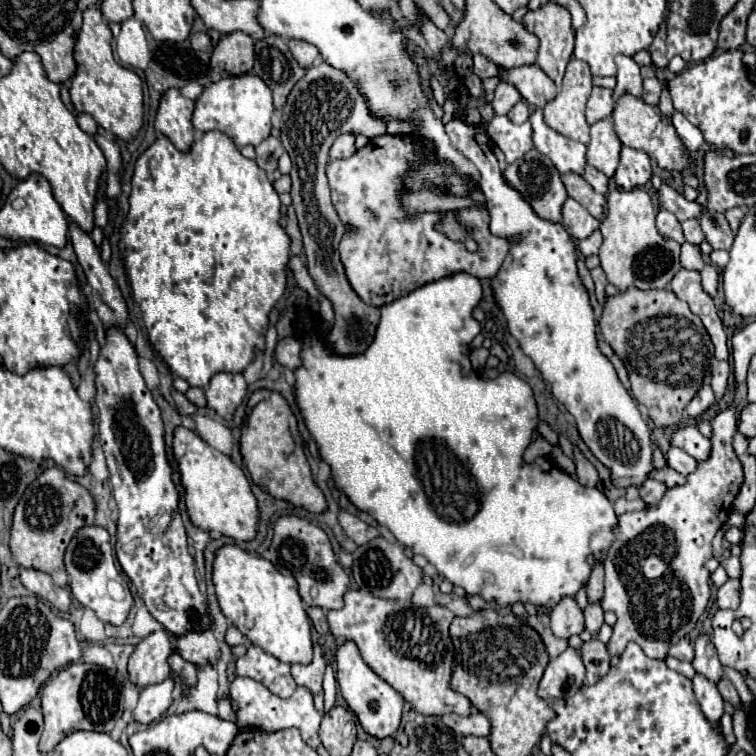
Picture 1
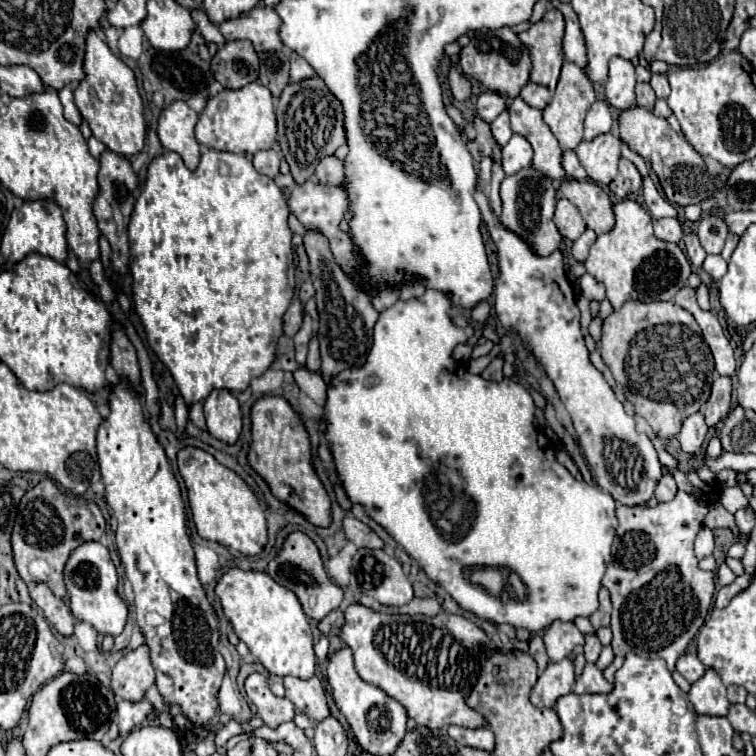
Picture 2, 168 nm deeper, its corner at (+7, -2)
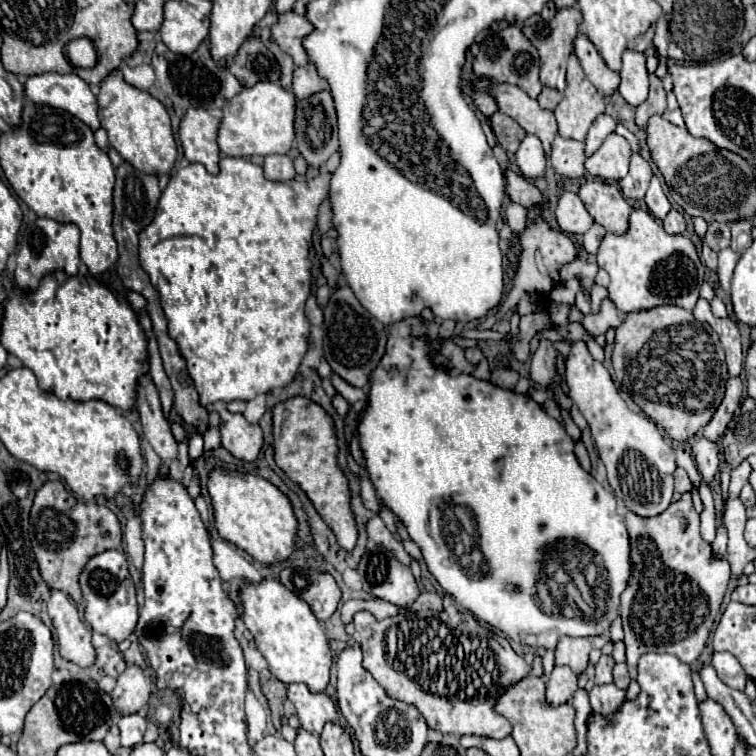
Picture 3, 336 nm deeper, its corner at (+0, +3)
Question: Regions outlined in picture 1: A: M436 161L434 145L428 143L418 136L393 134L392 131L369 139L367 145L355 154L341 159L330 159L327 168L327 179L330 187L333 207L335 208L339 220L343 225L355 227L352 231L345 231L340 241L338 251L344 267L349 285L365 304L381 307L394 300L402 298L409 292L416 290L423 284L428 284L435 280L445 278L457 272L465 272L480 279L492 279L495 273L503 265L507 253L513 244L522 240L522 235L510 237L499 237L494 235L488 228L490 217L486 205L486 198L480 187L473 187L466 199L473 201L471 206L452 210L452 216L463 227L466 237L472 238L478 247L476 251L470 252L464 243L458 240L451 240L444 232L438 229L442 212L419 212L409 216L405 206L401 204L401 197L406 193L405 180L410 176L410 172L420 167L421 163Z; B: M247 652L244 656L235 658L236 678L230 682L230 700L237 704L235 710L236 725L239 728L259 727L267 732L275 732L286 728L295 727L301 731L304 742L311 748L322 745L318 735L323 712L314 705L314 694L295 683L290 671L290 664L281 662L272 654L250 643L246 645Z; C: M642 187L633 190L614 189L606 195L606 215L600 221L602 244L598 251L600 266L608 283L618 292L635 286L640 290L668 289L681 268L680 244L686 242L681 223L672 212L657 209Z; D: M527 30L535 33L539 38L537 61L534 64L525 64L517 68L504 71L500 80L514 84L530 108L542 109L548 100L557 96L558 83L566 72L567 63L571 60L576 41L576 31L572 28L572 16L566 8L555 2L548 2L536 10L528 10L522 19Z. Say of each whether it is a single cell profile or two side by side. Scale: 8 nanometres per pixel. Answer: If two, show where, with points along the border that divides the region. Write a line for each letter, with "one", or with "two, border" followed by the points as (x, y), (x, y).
A: one
B: two, border (237, 677), (241, 675), (255, 679), (271, 692), (284, 697), (289, 696), (297, 685)
C: two, border (658, 209), (655, 216), (656, 229), (679, 244)
D: two, border (535, 63), (552, 79), (558, 82)

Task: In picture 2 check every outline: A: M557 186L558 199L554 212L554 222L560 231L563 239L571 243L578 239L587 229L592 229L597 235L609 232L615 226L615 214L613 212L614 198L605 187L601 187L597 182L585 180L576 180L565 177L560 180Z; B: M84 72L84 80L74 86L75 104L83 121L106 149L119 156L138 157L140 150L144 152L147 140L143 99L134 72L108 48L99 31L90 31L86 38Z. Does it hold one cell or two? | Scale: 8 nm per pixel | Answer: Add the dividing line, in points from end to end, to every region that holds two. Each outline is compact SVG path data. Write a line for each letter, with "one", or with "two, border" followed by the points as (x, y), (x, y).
A: two, border (558, 196), (565, 197), (579, 211), (587, 228)
B: one

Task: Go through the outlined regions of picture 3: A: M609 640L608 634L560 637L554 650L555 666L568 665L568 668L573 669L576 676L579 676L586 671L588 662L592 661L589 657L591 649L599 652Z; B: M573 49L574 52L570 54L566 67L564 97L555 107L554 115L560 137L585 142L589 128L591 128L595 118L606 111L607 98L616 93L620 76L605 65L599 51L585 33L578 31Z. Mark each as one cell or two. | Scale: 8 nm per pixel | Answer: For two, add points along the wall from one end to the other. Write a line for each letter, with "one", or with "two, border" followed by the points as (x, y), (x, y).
A: one
B: two, border (574, 53), (585, 76), (607, 97)

